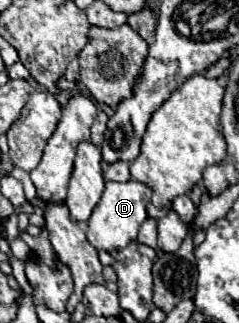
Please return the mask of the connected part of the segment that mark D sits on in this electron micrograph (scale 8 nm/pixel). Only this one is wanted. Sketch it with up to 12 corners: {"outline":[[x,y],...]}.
{"outline":[[107,181],[89,217],[95,249],[123,249],[147,219],[151,189]]}

